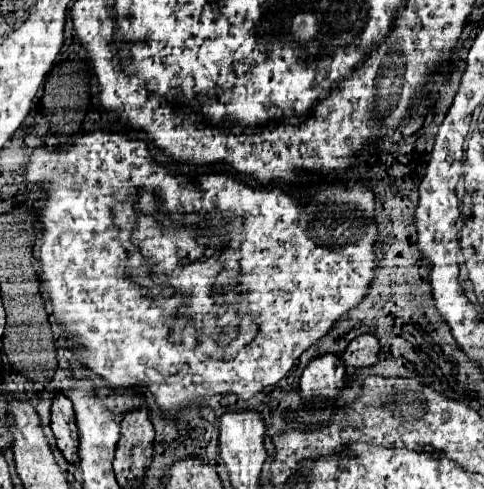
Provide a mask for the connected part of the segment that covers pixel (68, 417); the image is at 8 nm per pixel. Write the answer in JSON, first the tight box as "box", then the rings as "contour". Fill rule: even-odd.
{"box":[51,394,77,464],"contour":[[[57,394],[51,408],[51,430],[57,438],[57,448],[69,464],[77,464],[77,424],[71,408],[71,400],[65,394]]]}

